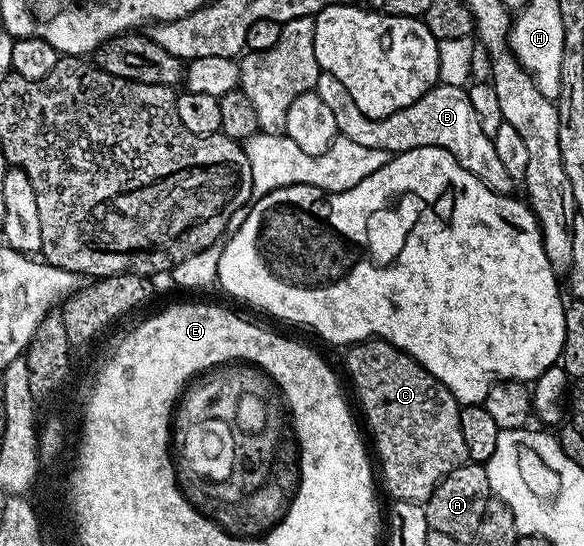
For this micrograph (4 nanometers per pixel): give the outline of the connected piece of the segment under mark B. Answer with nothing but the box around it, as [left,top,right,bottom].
[316,72,515,195]

